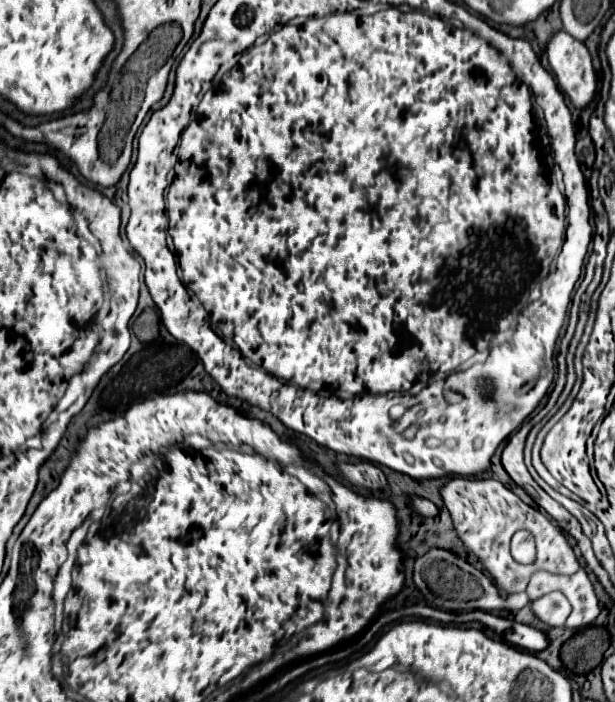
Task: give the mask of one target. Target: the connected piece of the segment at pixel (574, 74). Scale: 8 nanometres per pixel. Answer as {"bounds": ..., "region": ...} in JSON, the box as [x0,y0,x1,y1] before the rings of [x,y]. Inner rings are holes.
{"bounds":[546,29,596,107],"region":[[[560,29],[548,39],[546,57],[560,89],[576,107],[586,107],[596,91],[596,73],[586,45]]]}

